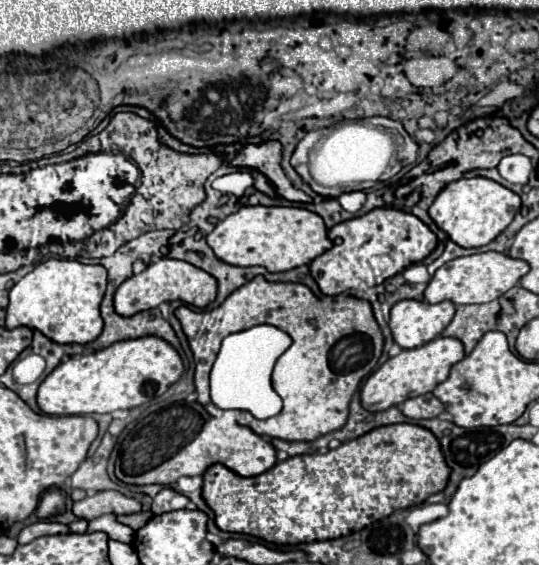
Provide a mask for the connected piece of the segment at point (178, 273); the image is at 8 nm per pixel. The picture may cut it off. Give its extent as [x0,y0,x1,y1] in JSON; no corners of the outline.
[114,258,216,316]

